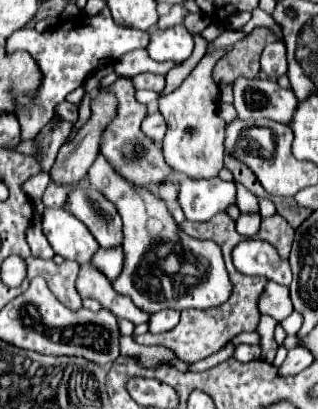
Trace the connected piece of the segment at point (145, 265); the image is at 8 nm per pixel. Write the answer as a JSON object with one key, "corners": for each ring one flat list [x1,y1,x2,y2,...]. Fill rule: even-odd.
{"corners":[[98,155,98,159,92,163,88,170,88,179,96,189,100,189,106,195,106,199,110,199,118,207,120,217,124,221,124,243,122,243,122,247,124,247,124,253,126,253,126,261,124,261,124,269,122,269,120,277,112,283,114,289,120,295,128,295,140,309,144,309,148,313,156,313,156,311,162,311,162,309,184,311,188,307,208,309,208,307,216,307,216,305,224,303,230,297,232,283,230,283,226,267,224,267,222,251,214,241,194,239,194,237,186,235,184,231,180,231,178,223,174,221,172,213,168,211,168,207,164,205,162,199,158,199,152,191,136,187,136,185,128,183,126,179,122,179,102,155],[158,243,164,243,164,255,148,257,150,249],[182,253,184,253,184,273,178,273,180,267,182,267,182,261,180,261]]}

